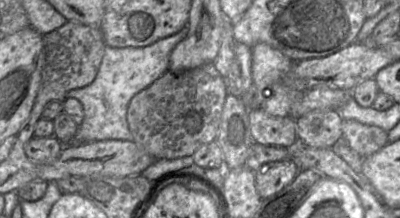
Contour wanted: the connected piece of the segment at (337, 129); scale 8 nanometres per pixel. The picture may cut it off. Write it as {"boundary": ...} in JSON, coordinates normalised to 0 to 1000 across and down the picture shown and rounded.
{"boundary":[[[783,505],[740,546],[745,642],[783,679],[828,679],[855,628],[855,560],[838,505]]]}

